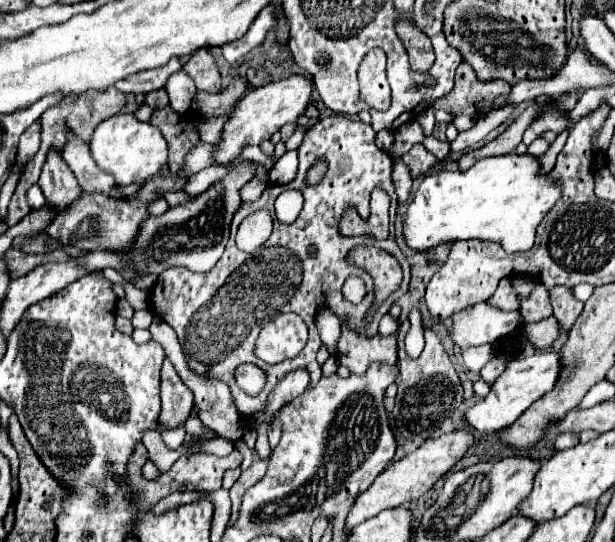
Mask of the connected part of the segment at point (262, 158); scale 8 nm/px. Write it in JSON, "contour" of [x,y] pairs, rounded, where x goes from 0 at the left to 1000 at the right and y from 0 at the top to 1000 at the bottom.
{"contour":[[[407,268],[398,271],[393,279],[392,288],[397,293],[426,301],[436,317],[439,317],[442,306],[446,304],[446,297],[437,288],[429,284],[421,269]]]}

